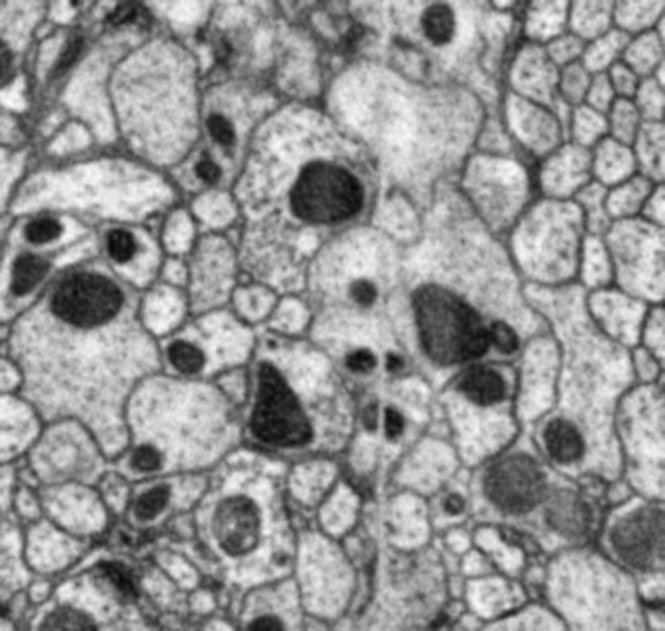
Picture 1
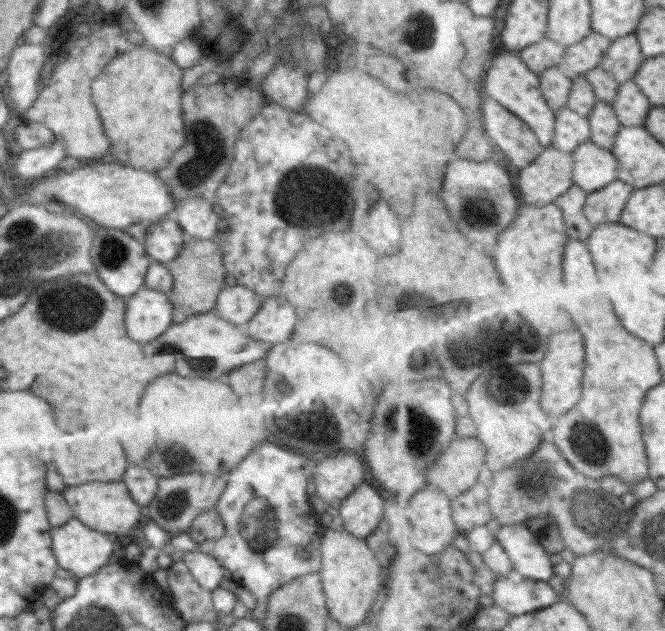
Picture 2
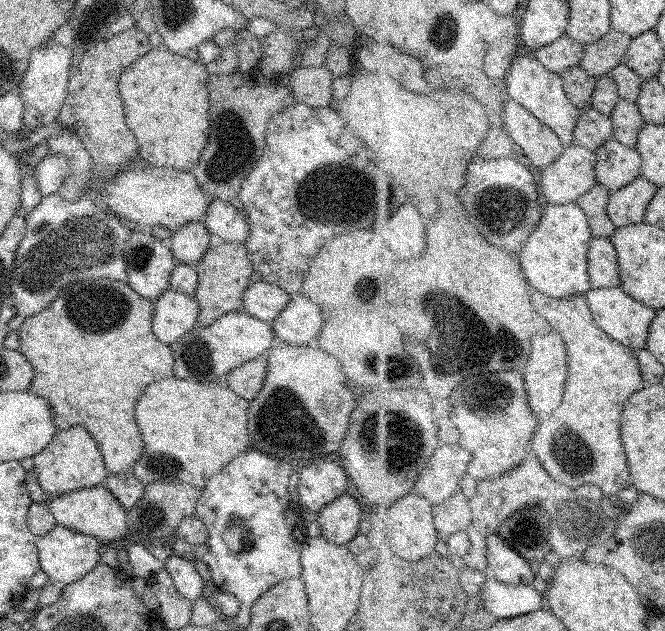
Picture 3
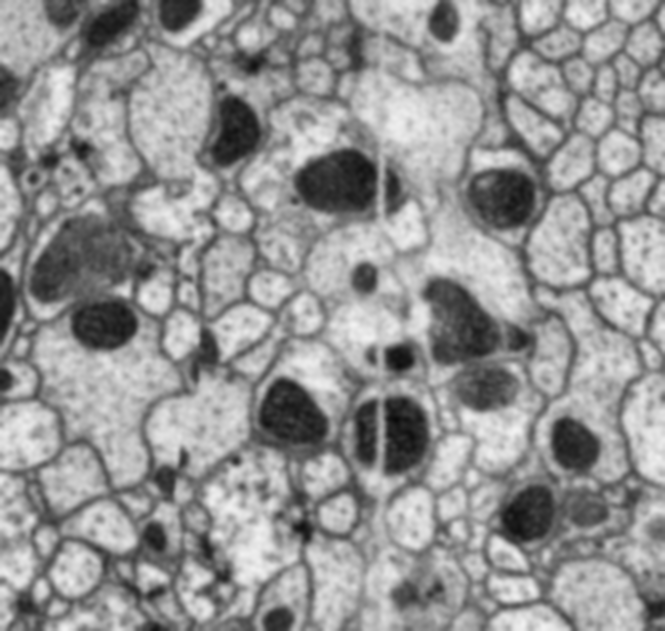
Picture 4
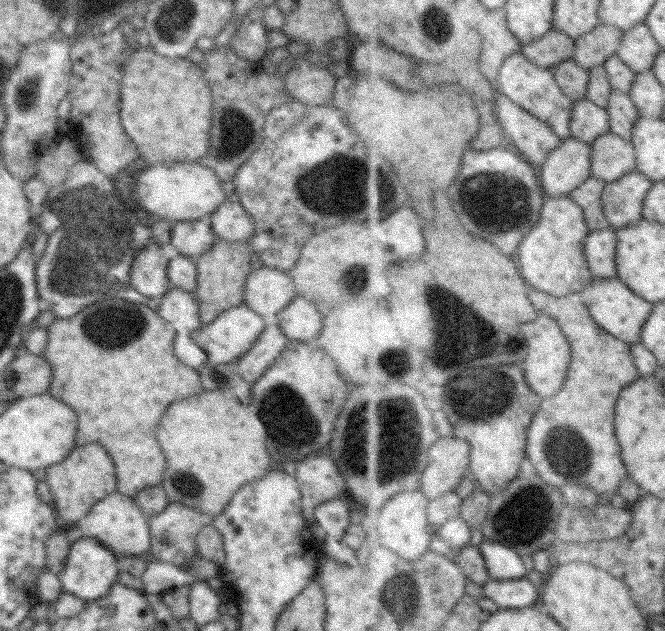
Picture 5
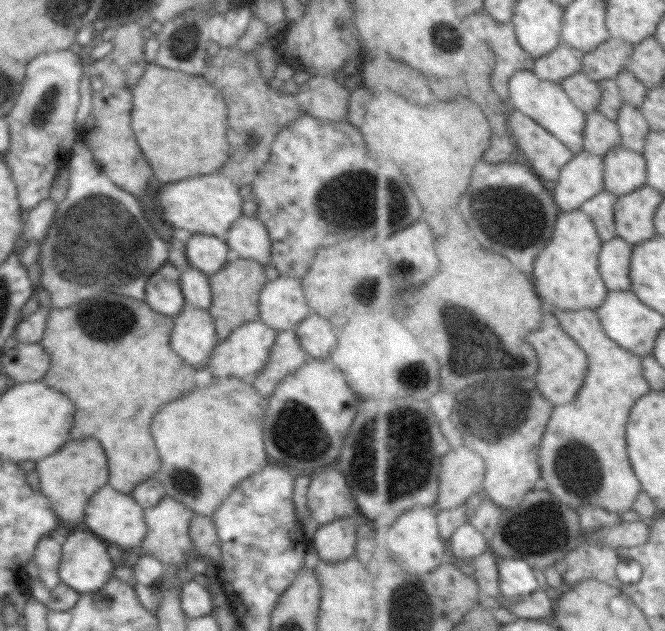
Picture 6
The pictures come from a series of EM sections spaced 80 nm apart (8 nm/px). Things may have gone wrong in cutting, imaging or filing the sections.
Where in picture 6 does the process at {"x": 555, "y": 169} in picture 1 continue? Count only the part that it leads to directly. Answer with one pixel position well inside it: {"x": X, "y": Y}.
{"x": 585, "y": 179}

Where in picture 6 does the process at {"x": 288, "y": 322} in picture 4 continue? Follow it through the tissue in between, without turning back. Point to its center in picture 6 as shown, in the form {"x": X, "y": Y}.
{"x": 318, "y": 336}

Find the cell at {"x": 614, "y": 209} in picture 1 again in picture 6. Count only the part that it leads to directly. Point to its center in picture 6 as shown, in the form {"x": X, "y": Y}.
{"x": 637, "y": 212}

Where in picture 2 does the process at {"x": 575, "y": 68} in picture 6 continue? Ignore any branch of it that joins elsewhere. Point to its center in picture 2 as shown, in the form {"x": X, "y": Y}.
{"x": 549, "y": 54}

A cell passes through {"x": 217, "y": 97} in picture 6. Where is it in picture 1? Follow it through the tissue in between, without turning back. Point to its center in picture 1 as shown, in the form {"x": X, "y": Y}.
{"x": 155, "y": 91}

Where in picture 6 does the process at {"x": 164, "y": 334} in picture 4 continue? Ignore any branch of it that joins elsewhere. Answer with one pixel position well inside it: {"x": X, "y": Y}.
{"x": 194, "y": 335}

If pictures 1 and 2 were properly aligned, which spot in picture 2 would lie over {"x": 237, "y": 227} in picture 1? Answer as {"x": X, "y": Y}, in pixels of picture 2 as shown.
{"x": 216, "y": 231}

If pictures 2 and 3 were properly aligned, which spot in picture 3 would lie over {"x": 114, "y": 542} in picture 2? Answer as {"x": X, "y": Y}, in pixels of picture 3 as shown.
{"x": 93, "y": 546}

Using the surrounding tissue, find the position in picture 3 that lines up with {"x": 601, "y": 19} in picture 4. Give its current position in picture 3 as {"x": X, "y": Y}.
{"x": 602, "y": 32}

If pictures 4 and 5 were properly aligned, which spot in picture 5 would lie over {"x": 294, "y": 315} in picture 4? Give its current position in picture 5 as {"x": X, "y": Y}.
{"x": 286, "y": 317}

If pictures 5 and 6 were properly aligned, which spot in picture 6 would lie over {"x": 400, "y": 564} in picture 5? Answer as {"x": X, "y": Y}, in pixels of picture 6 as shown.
{"x": 409, "y": 575}

